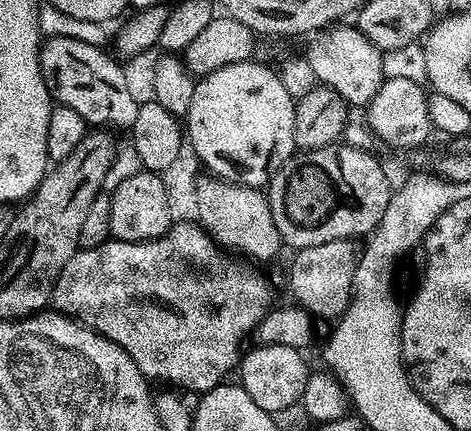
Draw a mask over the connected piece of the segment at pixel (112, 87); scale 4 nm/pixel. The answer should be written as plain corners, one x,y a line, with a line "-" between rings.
52,36
40,47
42,76
55,104
76,109
87,125
98,129
133,128
139,105
127,90
123,64
105,55
101,46
74,37

